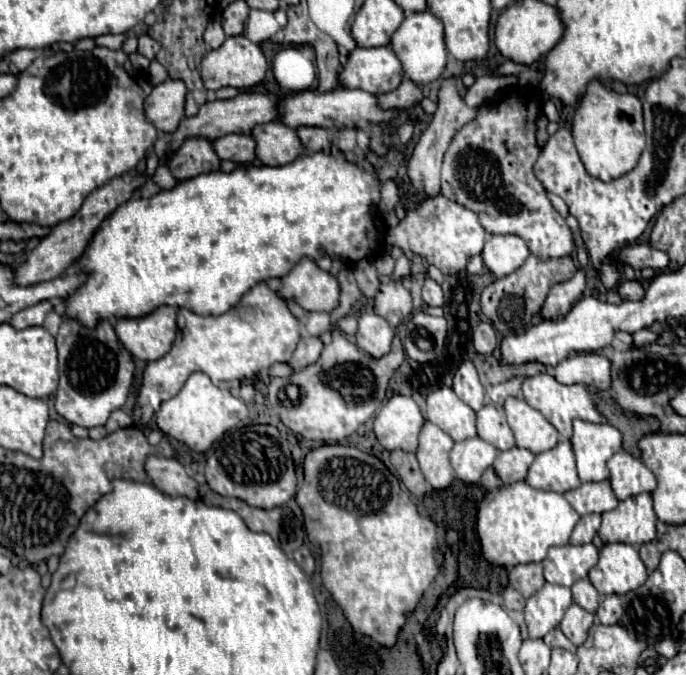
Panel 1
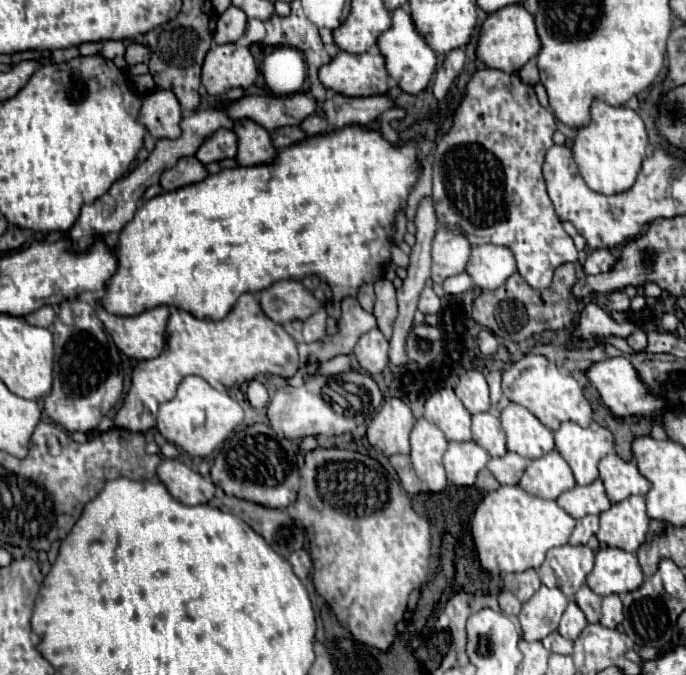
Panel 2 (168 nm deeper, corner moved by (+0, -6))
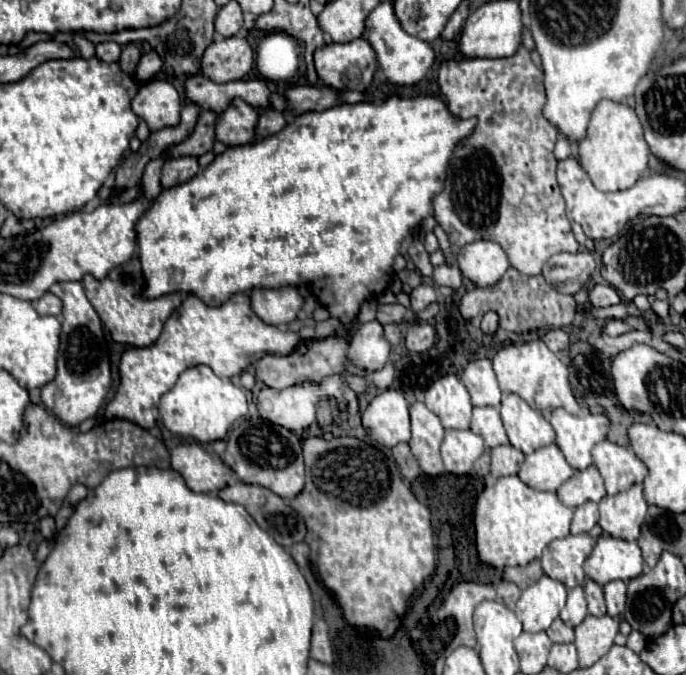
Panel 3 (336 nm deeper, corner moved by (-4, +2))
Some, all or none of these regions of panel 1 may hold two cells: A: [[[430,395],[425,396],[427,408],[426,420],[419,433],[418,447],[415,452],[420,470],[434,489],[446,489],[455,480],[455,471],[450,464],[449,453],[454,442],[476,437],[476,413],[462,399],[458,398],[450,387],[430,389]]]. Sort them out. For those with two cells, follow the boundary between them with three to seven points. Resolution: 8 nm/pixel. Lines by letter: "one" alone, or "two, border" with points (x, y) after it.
A: two, border (426, 419), (437, 424), (455, 441)

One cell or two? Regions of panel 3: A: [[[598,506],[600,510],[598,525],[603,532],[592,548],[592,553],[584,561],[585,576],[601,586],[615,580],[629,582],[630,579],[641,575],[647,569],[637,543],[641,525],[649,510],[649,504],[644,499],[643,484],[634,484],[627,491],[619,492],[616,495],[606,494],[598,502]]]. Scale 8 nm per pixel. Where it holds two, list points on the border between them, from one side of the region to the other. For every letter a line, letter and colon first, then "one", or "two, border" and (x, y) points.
A: two, border (603, 532), (605, 531), (611, 536), (626, 540), (636, 540)

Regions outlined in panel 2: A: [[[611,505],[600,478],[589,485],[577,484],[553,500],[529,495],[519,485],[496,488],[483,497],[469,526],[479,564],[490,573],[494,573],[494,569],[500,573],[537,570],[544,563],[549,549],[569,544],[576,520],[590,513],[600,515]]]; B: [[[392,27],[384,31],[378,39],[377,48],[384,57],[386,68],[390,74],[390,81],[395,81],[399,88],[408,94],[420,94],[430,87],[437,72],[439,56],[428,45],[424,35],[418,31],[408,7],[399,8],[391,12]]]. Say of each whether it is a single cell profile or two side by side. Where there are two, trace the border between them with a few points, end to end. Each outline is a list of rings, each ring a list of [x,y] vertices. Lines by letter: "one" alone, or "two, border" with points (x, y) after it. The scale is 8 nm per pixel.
A: two, border (555, 499), (560, 506), (576, 519)
B: one

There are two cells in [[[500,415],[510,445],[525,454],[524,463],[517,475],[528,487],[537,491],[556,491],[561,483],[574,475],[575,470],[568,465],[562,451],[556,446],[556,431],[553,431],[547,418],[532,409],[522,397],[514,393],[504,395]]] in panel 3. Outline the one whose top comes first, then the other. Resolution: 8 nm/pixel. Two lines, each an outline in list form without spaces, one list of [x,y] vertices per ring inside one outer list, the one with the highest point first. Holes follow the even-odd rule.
[[[504,395],[500,415],[510,445],[525,455],[556,443],[556,431],[547,418],[532,409],[519,395]]]
[[[552,443],[525,455],[517,475],[532,489],[556,491],[574,473],[575,470],[568,465],[560,448]]]

